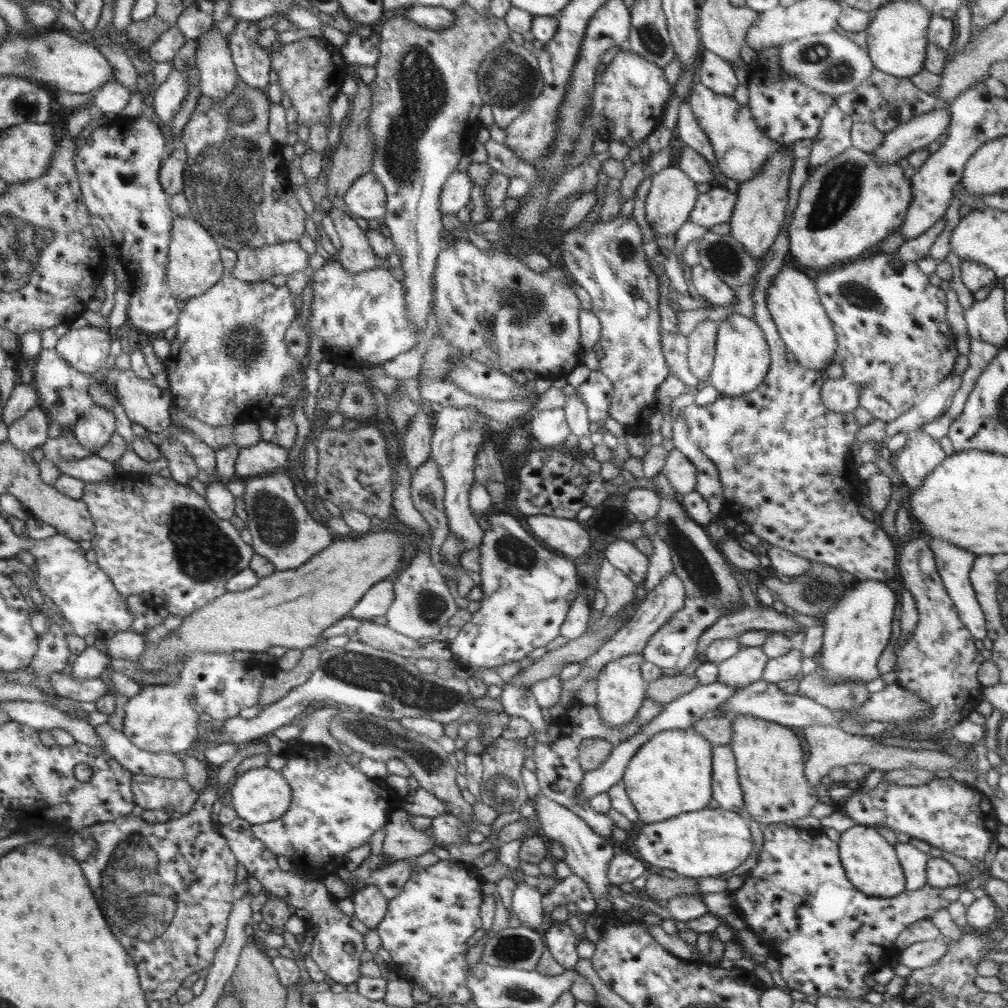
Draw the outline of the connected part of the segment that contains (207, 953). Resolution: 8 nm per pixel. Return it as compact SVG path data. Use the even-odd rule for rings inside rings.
M212 768L213 780L199 794L190 812L180 818L153 823L128 813L110 822L84 827L70 839L71 855L80 862L112 934L134 958L139 983L148 1001L170 998L182 986L186 976L208 969L225 939L227 918L235 901L232 889L236 882L237 858L225 837L215 831L211 823L215 818L212 805L219 800L215 773Z

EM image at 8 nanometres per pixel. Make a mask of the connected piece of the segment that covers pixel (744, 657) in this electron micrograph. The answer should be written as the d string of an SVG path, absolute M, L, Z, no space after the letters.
M742 647L734 656L717 663L717 681L726 686L735 686L738 689L746 688L753 682L758 682L763 678L766 663L769 661L766 653L760 647Z

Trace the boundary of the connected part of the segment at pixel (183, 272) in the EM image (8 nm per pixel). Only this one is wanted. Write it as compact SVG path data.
M173 217L167 264L167 283L173 297L184 301L204 294L222 278L224 272L219 244L205 228L187 217Z

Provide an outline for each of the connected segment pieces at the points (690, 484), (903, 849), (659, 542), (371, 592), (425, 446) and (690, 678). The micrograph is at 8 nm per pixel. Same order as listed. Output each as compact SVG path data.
M672 449L660 474L667 476L679 496L695 491L696 467L680 452Z
M900 838L895 844L895 850L906 879L905 890L915 891L927 885L927 860L930 854L920 852L906 838Z
M657 534L650 535L653 546L653 553L649 557L648 572L646 579L642 583L644 593L652 592L660 581L662 581L670 572L673 572L673 564L670 558L670 547Z
M391 579L378 581L362 596L362 599L350 611L349 616L362 622L385 616L393 599Z
M420 409L407 426L407 431L403 434L402 452L409 468L418 468L418 465L431 457L432 423L433 417Z
M693 675L662 676L658 680L647 682L648 688L646 698L654 700L656 704L664 706L668 702L676 700L680 696L687 694L700 683Z

